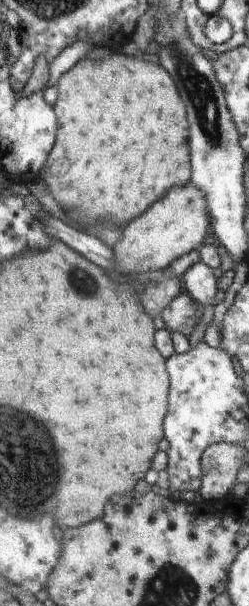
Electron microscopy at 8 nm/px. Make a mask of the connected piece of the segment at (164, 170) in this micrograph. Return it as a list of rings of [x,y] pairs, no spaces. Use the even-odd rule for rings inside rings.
[[[119,51],[117,54],[109,54],[101,58],[101,61],[93,61],[93,58],[81,58],[71,69],[68,69],[56,81],[58,86],[58,96],[55,105],[52,107],[57,113],[59,119],[59,127],[57,128],[57,135],[55,143],[49,152],[43,176],[49,191],[53,195],[55,201],[66,211],[71,219],[85,223],[87,227],[95,227],[99,222],[110,221],[115,225],[124,227],[129,222],[133,222],[135,218],[146,213],[155,201],[165,194],[165,191],[173,185],[189,184],[189,177],[192,177],[189,167],[189,123],[187,123],[187,116],[185,115],[184,101],[181,101],[182,94],[178,90],[176,83],[173,83],[173,77],[169,77],[169,73],[161,67],[155,65],[151,61],[141,61],[135,57],[127,57],[129,53]]]

